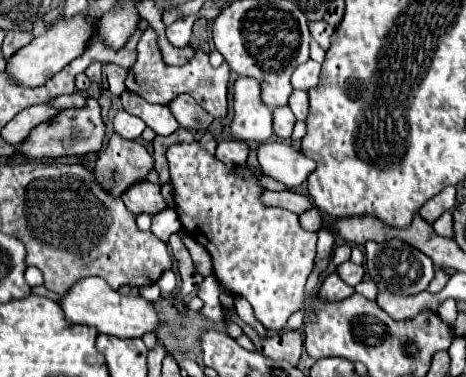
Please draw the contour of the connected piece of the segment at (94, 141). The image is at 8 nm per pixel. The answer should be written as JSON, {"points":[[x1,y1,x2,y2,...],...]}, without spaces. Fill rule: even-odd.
{"points":[[89,97,87,105,83,109,65,109,55,117,55,121,43,123,35,127,35,133,19,145,21,153,31,159,43,159,43,157,65,157,65,155,85,155,85,153,95,153,101,149,105,135,105,125,101,121,101,109,97,99]]}

